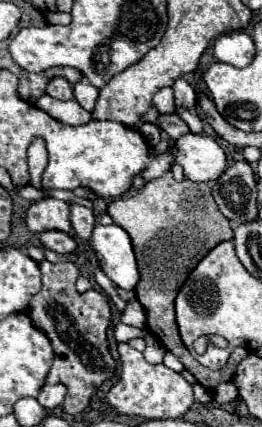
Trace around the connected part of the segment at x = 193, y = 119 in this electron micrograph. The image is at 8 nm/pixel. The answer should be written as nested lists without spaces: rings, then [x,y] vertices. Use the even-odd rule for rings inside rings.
[[[178,109],[176,113],[186,121],[186,125],[190,127],[190,131],[192,131],[192,133],[202,133],[204,125],[202,125],[202,119],[200,119],[198,115],[194,115],[194,113],[186,111],[186,109]]]

